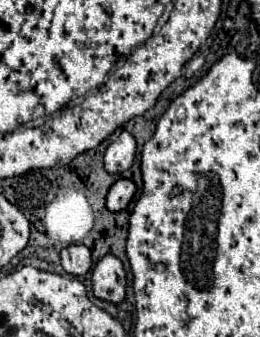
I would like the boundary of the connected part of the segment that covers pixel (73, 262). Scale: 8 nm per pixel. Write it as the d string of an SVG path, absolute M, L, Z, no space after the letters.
M69 245L61 251L61 265L71 275L85 275L91 269L91 251L85 245Z

